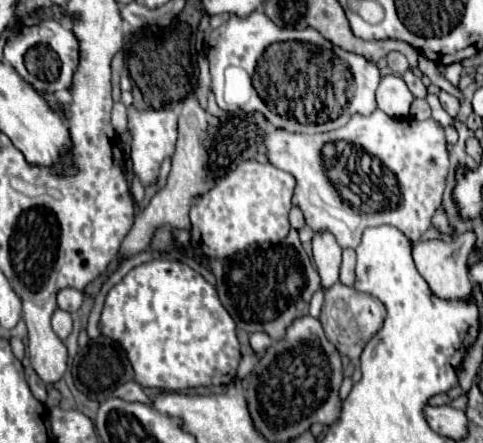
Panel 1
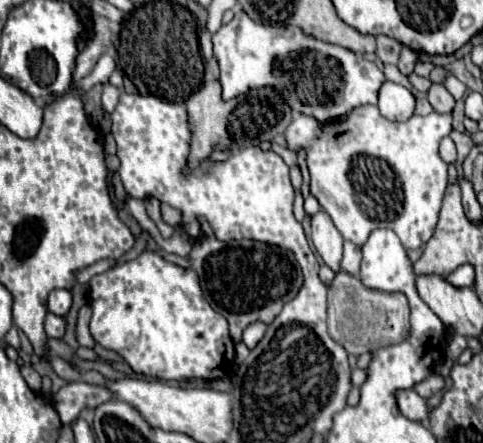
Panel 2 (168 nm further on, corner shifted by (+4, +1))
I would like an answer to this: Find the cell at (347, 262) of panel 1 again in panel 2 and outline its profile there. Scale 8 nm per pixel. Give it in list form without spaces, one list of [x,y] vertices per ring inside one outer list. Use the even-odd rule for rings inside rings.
[[[345,242],[343,260],[341,260],[341,270],[347,272],[347,274],[357,276],[357,274],[359,274],[359,264],[361,264],[361,248],[355,246],[353,242]]]

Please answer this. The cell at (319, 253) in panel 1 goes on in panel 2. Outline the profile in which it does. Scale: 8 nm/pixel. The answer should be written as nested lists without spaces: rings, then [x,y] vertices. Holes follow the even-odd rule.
[[[317,212],[311,220],[311,240],[323,262],[333,270],[339,272],[341,254],[343,254],[343,238],[339,230],[333,226],[325,212]]]

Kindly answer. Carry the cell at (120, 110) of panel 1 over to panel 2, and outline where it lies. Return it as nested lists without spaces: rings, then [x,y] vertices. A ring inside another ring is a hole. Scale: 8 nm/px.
[[[105,84],[105,88],[103,88],[103,106],[105,106],[107,114],[111,114],[115,110],[117,100],[119,100],[119,88],[115,88],[111,84]]]

